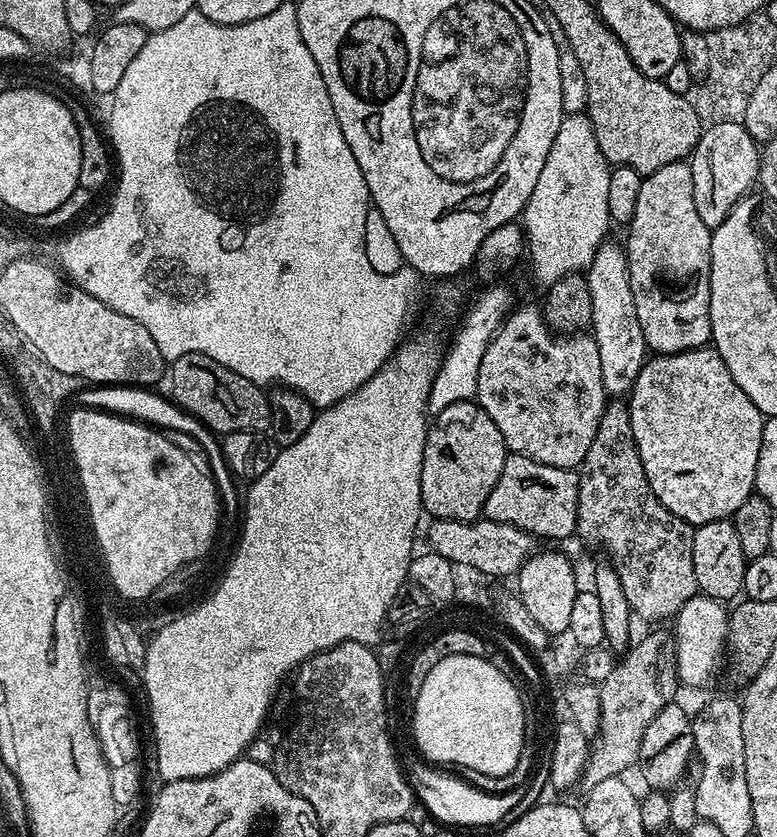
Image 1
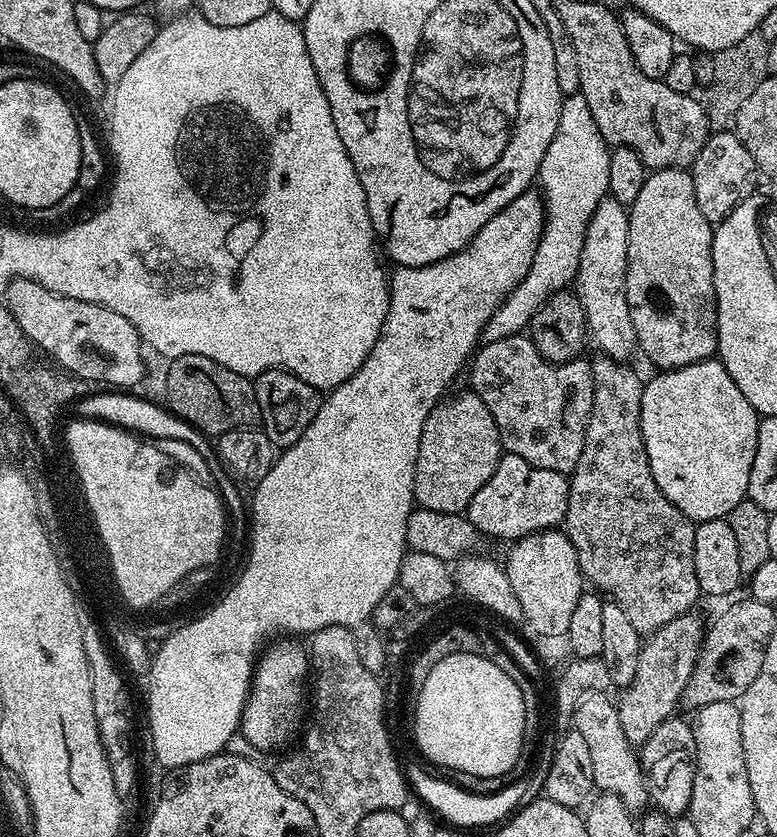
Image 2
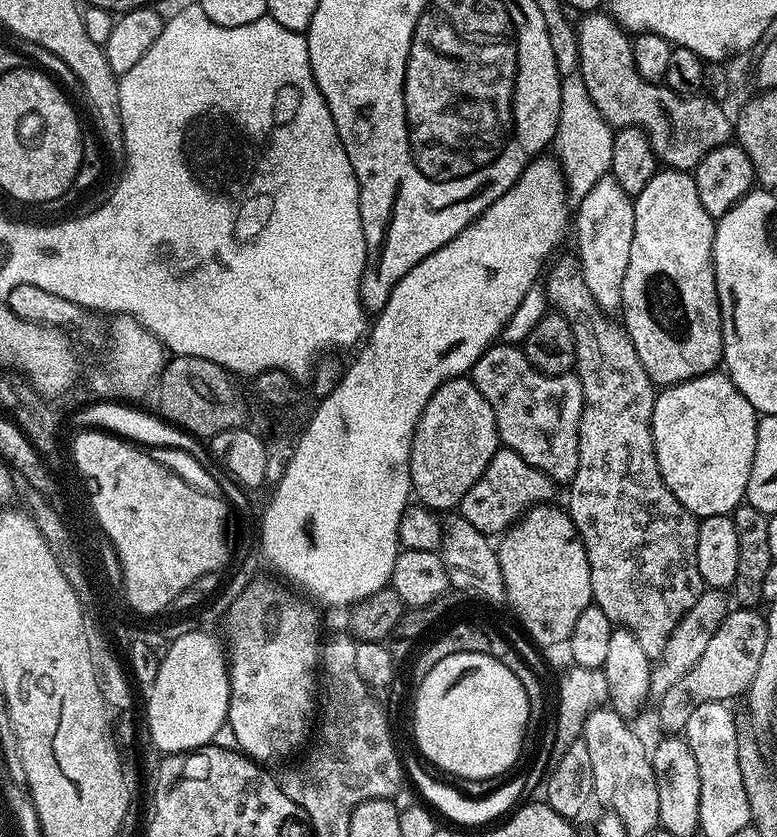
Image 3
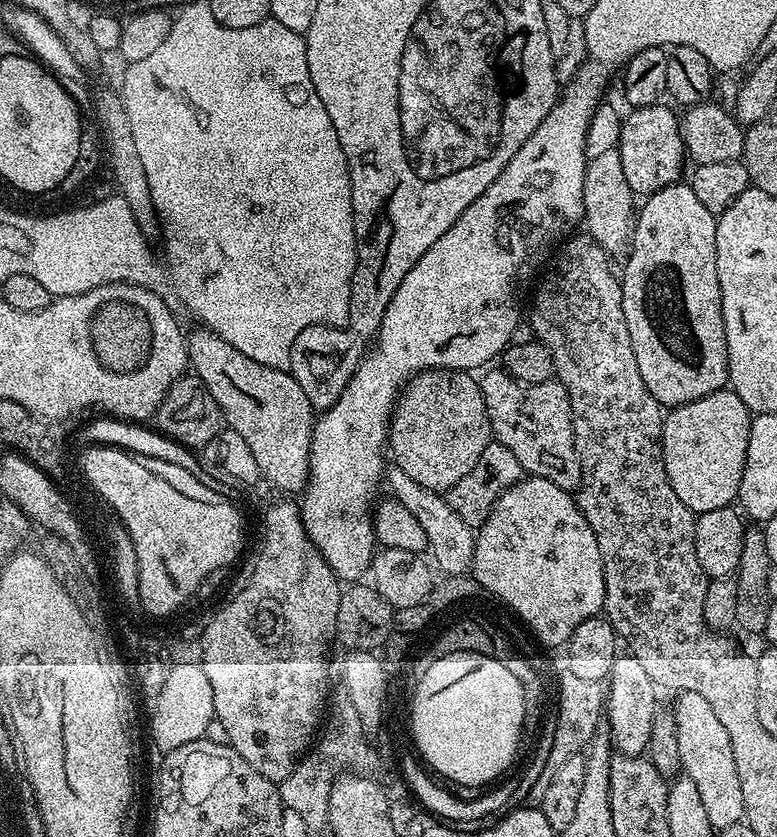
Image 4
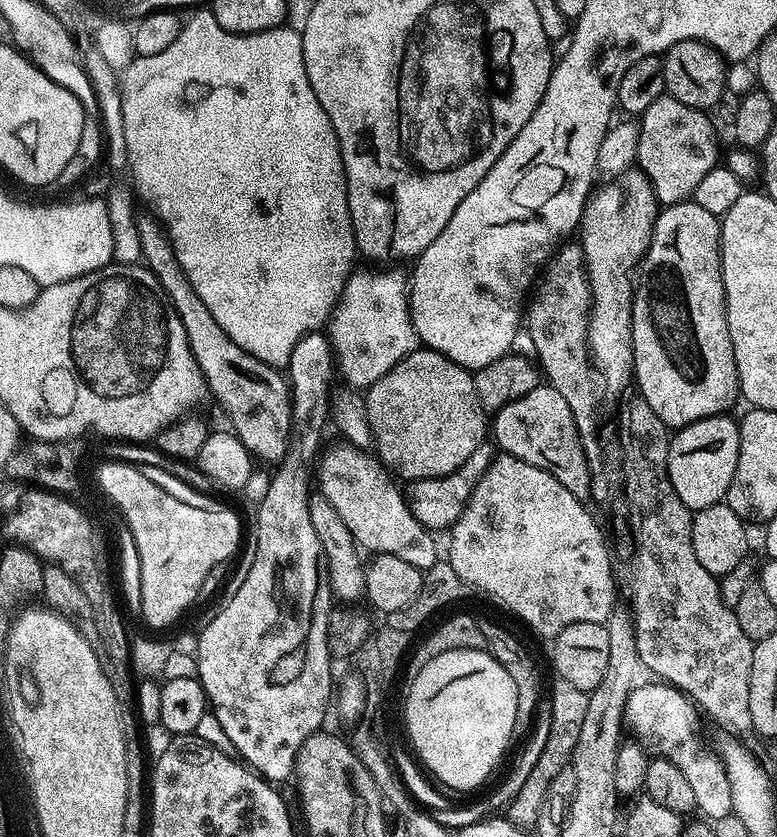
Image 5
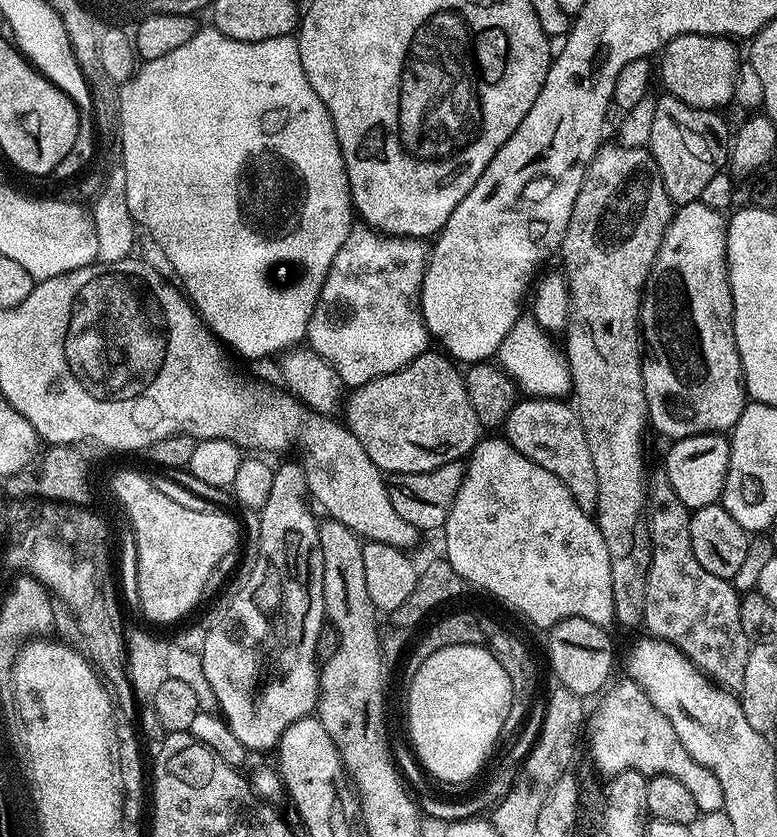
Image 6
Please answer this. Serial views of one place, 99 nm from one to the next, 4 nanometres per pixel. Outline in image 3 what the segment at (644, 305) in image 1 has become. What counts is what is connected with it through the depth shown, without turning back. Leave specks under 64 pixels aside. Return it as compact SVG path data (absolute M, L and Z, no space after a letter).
M678 168L657 170L633 199L633 208L634 236L619 307L624 310L622 323L634 342L634 350L638 350L646 374L653 385L667 386L717 371L724 358L724 339L716 289L716 263L712 261L716 220L706 214L698 199L695 175Z

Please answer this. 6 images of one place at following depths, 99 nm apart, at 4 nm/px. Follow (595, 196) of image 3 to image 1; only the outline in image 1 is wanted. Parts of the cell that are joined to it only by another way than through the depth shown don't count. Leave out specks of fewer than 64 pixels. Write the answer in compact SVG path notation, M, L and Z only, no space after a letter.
M605 241L596 251L591 264L585 271L591 300L591 333L598 346L602 363L604 391L611 397L627 395L644 367L648 354L641 323L634 307L633 291L630 290L628 257L620 245Z

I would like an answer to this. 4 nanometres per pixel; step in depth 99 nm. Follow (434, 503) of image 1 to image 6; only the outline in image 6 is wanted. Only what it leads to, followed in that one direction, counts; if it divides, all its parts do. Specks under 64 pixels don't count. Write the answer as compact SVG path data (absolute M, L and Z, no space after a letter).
M429 350L404 368L351 389L352 401L349 399L346 404L349 414L347 425L352 429L354 438L362 442L366 454L370 454L370 462L374 462L374 466L378 466L381 472L429 472L443 464L471 457L482 439L482 425L470 403L470 394L464 381L465 373L455 367L459 368L443 351Z

